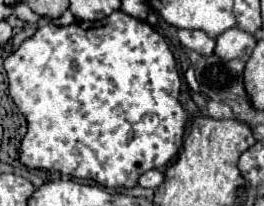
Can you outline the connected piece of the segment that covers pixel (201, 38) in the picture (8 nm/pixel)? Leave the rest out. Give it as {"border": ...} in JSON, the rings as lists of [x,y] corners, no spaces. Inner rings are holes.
{"border":[[[178,29],[178,41],[188,49],[198,51],[200,55],[212,55],[216,47],[216,41],[198,29]]]}

